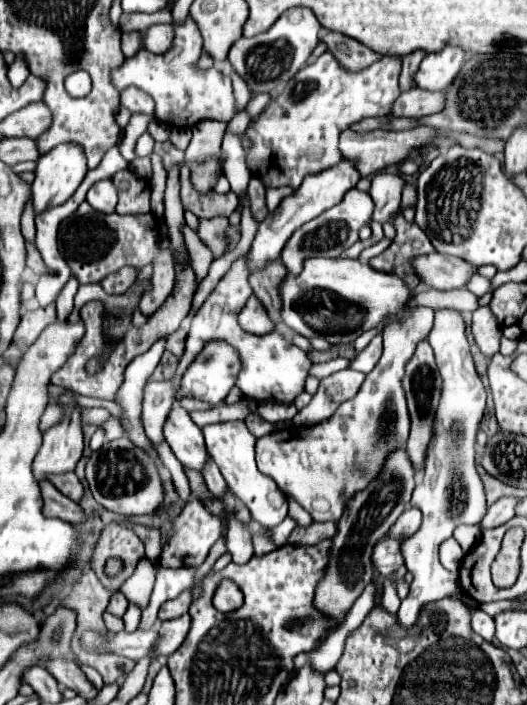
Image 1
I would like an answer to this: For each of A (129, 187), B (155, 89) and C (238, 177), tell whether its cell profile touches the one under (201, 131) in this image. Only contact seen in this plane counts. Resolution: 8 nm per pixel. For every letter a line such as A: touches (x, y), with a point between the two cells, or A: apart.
A: apart
B: touches (209, 119)
C: touches (221, 143)

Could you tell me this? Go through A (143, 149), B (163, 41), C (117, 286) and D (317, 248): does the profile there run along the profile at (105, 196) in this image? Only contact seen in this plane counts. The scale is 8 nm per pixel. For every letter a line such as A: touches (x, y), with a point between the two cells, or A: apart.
A: apart
B: apart
C: apart
D: apart

